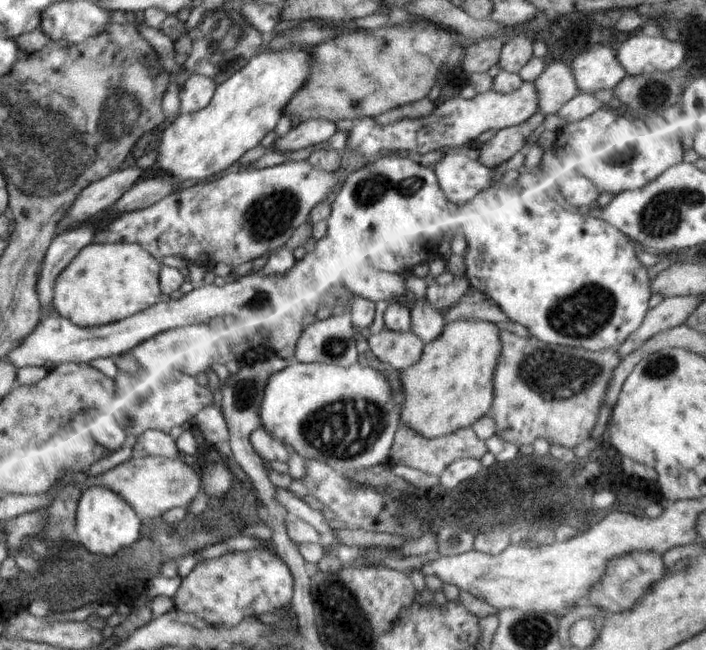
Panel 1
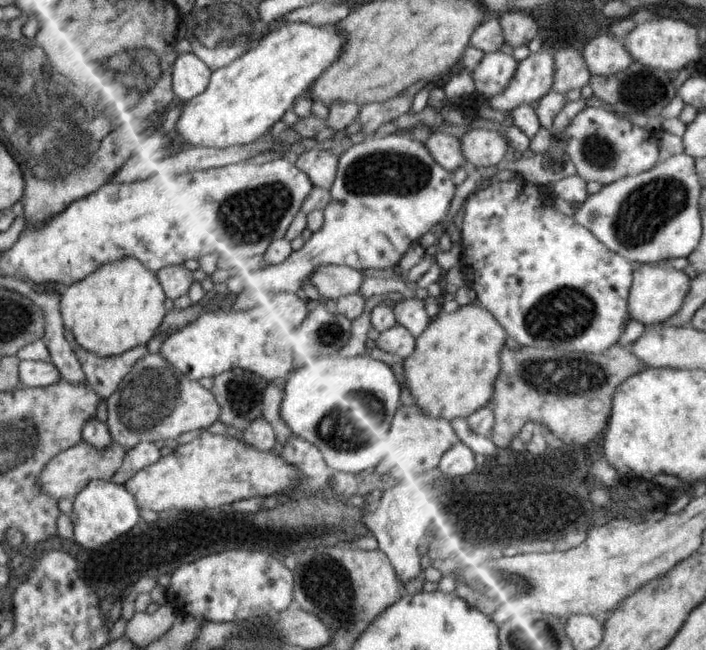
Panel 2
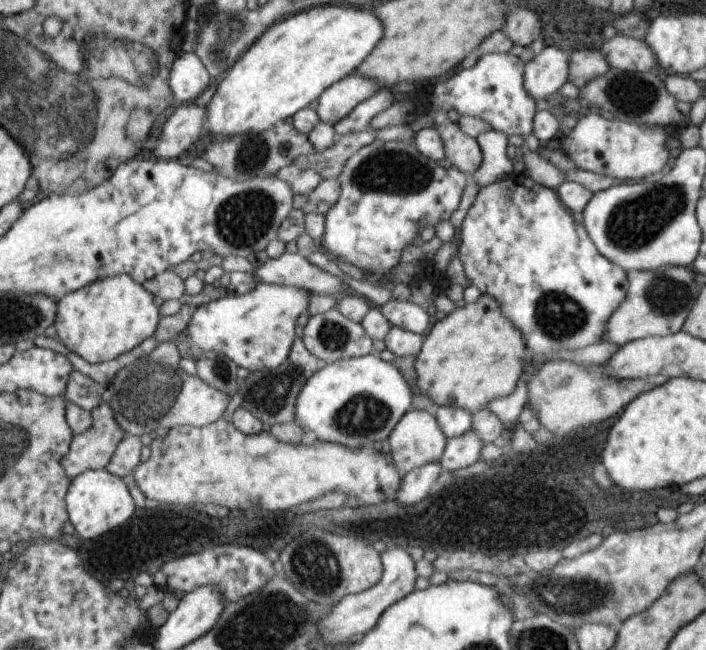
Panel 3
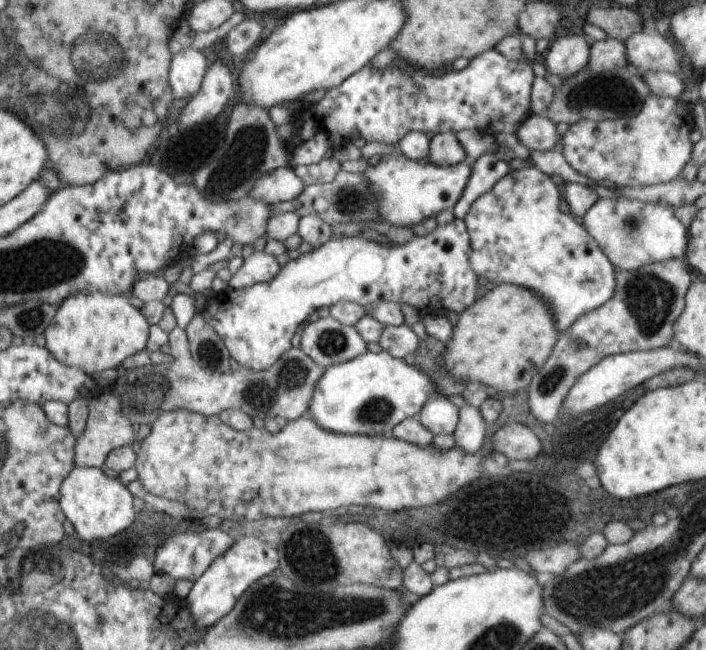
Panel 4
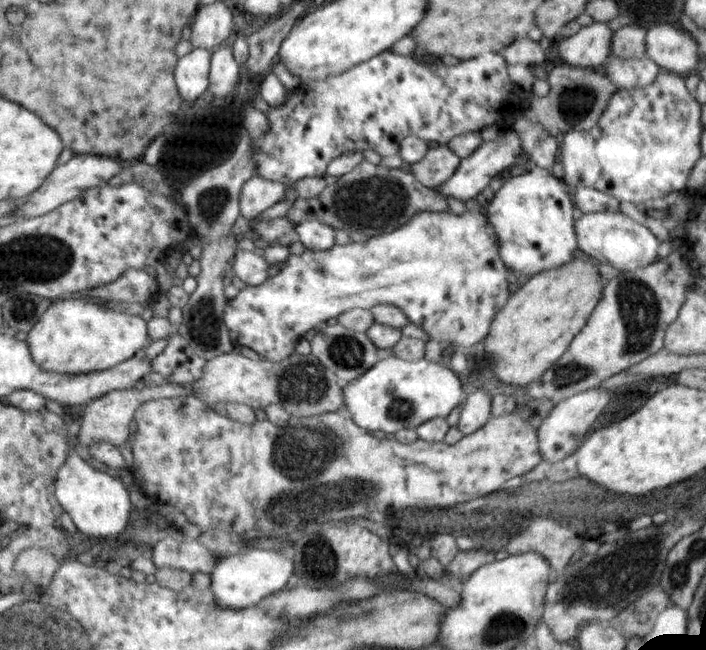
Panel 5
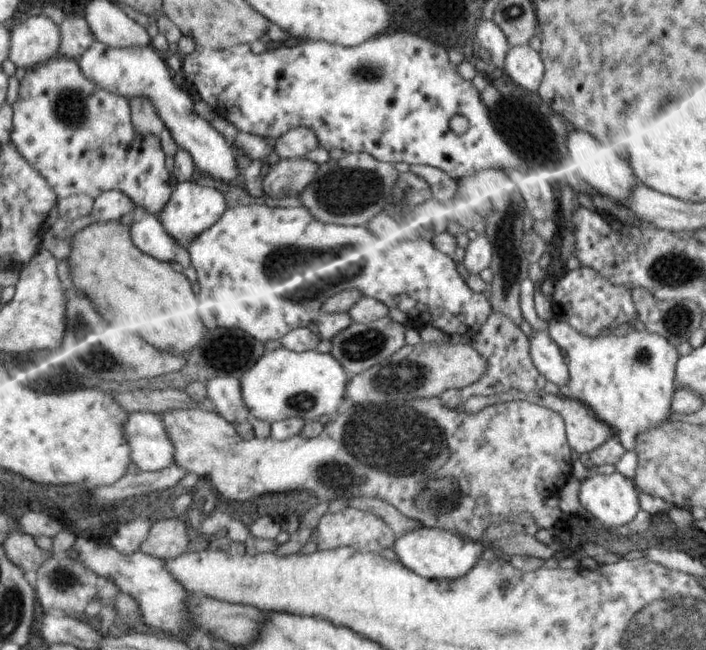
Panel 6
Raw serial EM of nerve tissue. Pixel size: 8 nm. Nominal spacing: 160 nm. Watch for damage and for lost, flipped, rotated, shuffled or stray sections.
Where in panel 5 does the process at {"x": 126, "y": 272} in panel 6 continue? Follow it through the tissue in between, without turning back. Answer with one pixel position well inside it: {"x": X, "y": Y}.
{"x": 536, "y": 328}

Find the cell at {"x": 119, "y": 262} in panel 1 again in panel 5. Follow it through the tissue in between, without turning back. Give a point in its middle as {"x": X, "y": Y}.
{"x": 74, "y": 337}

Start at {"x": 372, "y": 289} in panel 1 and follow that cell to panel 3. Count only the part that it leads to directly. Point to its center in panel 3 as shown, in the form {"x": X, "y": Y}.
{"x": 291, "y": 270}

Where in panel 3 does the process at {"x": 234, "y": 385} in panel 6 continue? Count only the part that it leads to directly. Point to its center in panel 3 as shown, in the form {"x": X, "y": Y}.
{"x": 463, "y": 452}

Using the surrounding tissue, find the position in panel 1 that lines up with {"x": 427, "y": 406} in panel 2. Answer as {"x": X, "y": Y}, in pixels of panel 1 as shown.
{"x": 438, "y": 412}

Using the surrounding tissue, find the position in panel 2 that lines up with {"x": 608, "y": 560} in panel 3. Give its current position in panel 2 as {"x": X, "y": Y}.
{"x": 606, "y": 557}

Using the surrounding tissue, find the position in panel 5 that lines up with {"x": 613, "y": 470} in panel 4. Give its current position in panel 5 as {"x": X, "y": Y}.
{"x": 611, "y": 469}

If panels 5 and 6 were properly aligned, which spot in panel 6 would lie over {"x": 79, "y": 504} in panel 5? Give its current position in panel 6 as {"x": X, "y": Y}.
{"x": 620, "y": 502}

